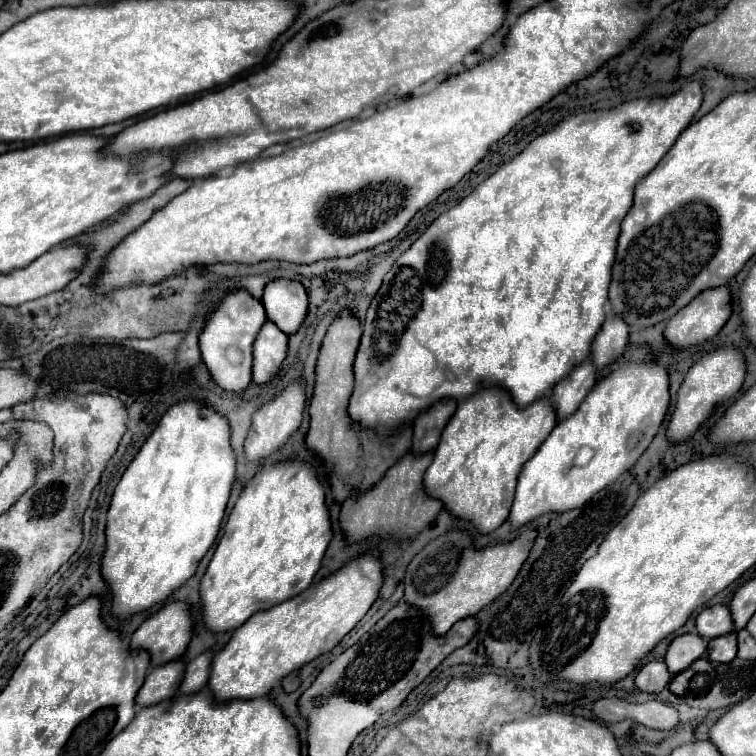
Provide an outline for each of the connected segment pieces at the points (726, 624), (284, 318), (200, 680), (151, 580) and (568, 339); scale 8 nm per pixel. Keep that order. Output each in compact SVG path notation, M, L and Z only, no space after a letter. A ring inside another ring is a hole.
M718 604L718 606L704 608L704 610L696 616L696 632L698 632L702 638L706 638L706 640L734 632L734 622L732 622L732 618L730 618L728 606Z
M272 280L264 288L262 304L268 320L272 320L286 334L294 334L306 316L306 288L296 280Z
M202 652L192 662L188 662L186 676L184 676L182 686L180 686L180 694L194 694L194 692L202 690L208 684L210 664L212 664L212 654L210 652Z
M186 398L186 400L180 400L178 404L170 406L166 410L166 414L160 418L160 422L154 428L154 432L142 444L140 452L136 454L136 458L132 460L128 470L122 474L122 478L120 478L116 490L114 490L108 514L106 514L106 552L102 556L102 576L110 584L110 590L112 590L112 612L116 616L128 618L130 614L136 614L140 610L146 610L146 608L154 606L156 602L160 602L166 596L170 596L176 588L180 588L194 574L194 570L196 570L198 562L202 560L202 556L216 542L216 536L220 532L220 524L222 524L222 518L224 518L226 504L230 500L230 490L232 490L234 478L236 478L236 452L234 452L232 442L230 442L230 424L228 424L228 420L218 410L214 410L210 406L204 406L204 410L202 410L202 402L198 402L194 398Z
M692 80L684 84L678 92L670 96L656 96L656 98L640 98L634 102L626 102L620 108L614 110L594 110L594 112L580 112L574 116L566 116L562 122L558 122L552 130L532 140L520 154L516 154L510 162L500 166L492 176L488 176L482 184L474 188L472 194L468 194L462 202L442 212L422 234L420 238L394 262L392 270L384 276L384 282L374 296L366 318L364 318L364 334L362 342L356 354L354 362L354 376L356 386L350 398L348 412L354 422L376 430L380 436L392 434L402 422L414 420L414 416L434 404L440 398L468 398L482 386L500 384L506 386L518 406L526 406L534 402L536 398L544 396L556 382L560 382L574 366L582 364L590 356L590 346L594 336L604 324L606 316L606 302L608 302L608 286L610 286L610 270L614 264L614 250L618 244L618 230L622 224L622 218L628 214L632 200L634 200L634 188L636 184L654 170L654 166L662 160L662 156L670 150L670 146L676 142L680 132L692 122L694 114L702 106L702 92L704 80ZM414 272L420 280L420 296L414 296ZM382 324L392 324L392 328L402 328L398 336L394 336L390 352L382 354L378 350L378 334L382 332Z

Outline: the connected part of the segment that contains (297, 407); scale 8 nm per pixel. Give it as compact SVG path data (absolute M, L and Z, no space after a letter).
M304 380L290 382L278 396L274 396L266 404L262 404L252 414L252 426L250 426L248 438L246 438L246 456L248 456L248 460L254 462L258 458L266 458L272 452L276 452L276 448L280 444L284 444L286 438L300 426L304 406L306 406L306 384L304 384Z

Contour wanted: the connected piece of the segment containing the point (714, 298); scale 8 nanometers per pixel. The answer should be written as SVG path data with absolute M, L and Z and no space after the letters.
M722 284L722 286L716 286L714 290L704 290L702 294L698 294L698 298L694 298L690 304L686 304L682 310L678 310L678 314L674 314L674 318L668 320L664 336L672 346L688 348L688 346L694 346L698 342L704 342L704 340L716 336L718 330L728 322L730 316L732 316L730 286Z

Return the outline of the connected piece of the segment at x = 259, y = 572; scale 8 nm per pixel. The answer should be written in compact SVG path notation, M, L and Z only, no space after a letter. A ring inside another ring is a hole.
M300 460L262 466L238 496L202 578L206 626L214 632L238 628L254 612L304 592L312 584L332 536L326 492L316 468Z

